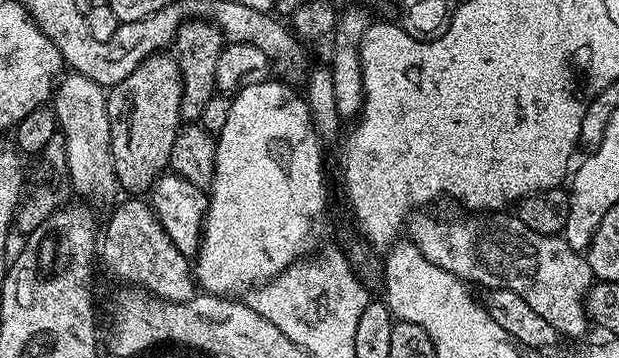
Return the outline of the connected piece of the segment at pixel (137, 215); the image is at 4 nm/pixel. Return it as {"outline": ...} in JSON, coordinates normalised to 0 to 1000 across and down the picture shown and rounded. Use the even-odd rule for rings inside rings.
{"outline":[[[207,550],[176,606],[174,626],[170,634],[166,626],[158,712],[168,721],[170,751],[183,757],[200,788],[195,793],[236,813],[271,846],[299,846],[320,821],[305,715],[294,709],[288,684],[268,662],[268,640],[262,640],[255,606],[231,553]]]}

